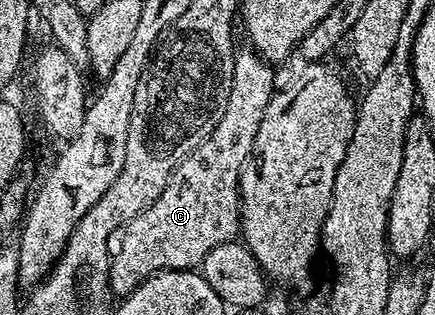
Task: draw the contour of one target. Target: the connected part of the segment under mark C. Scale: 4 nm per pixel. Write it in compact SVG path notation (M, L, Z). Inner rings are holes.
M244 47L237 52L234 59L234 75L230 83L230 99L226 103L226 111L222 111L222 119L218 119L218 127L210 131L210 135L190 155L186 155L178 163L178 167L170 175L162 195L146 207L134 219L122 223L108 240L108 256L122 261L122 273L128 277L128 287L133 293L147 277L159 273L161 269L195 270L202 259L214 251L222 243L233 240L240 232L240 172L248 158L252 156L252 145L256 142L258 127L262 123L262 115L270 103L273 92L274 69L259 53Z

